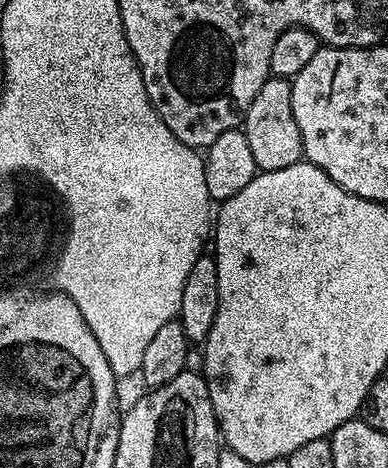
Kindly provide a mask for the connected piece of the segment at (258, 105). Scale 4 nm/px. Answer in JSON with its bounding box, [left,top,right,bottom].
[240,75,303,171]

